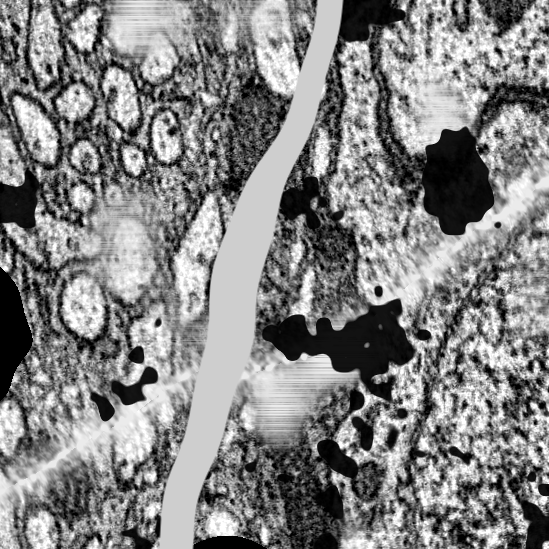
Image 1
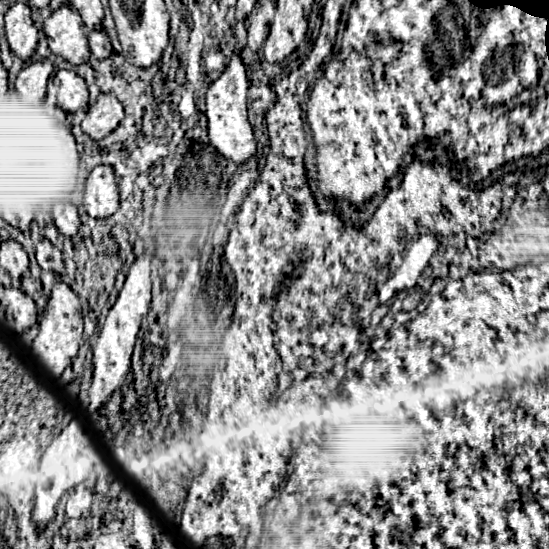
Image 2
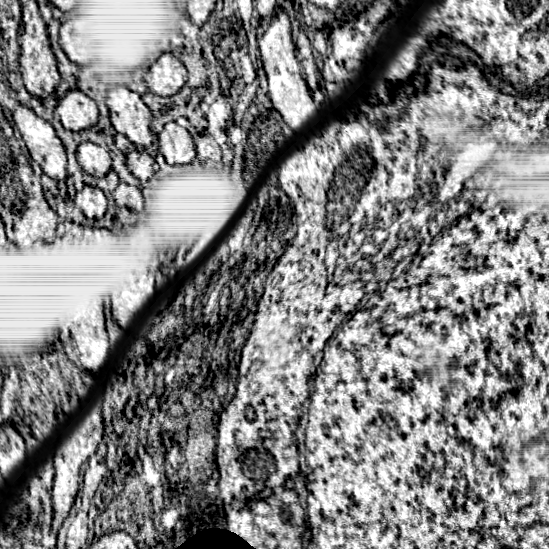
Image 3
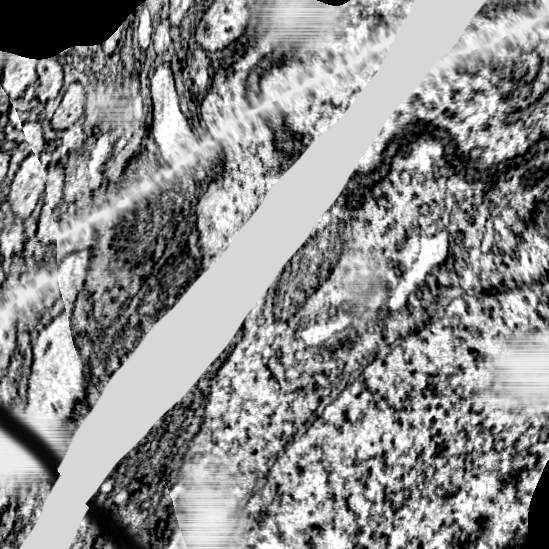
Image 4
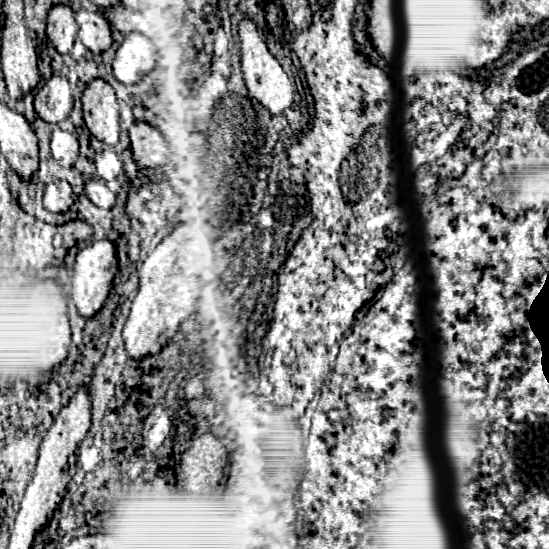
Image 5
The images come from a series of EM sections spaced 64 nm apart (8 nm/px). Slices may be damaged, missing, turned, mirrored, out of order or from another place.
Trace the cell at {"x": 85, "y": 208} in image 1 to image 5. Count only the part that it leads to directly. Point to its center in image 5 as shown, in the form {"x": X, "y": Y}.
{"x": 58, "y": 193}

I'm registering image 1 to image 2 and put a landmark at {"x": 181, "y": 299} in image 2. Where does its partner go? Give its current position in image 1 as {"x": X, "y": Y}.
{"x": 301, "y": 249}

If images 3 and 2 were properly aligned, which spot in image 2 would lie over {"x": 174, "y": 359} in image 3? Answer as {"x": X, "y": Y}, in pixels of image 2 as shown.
{"x": 129, "y": 440}

